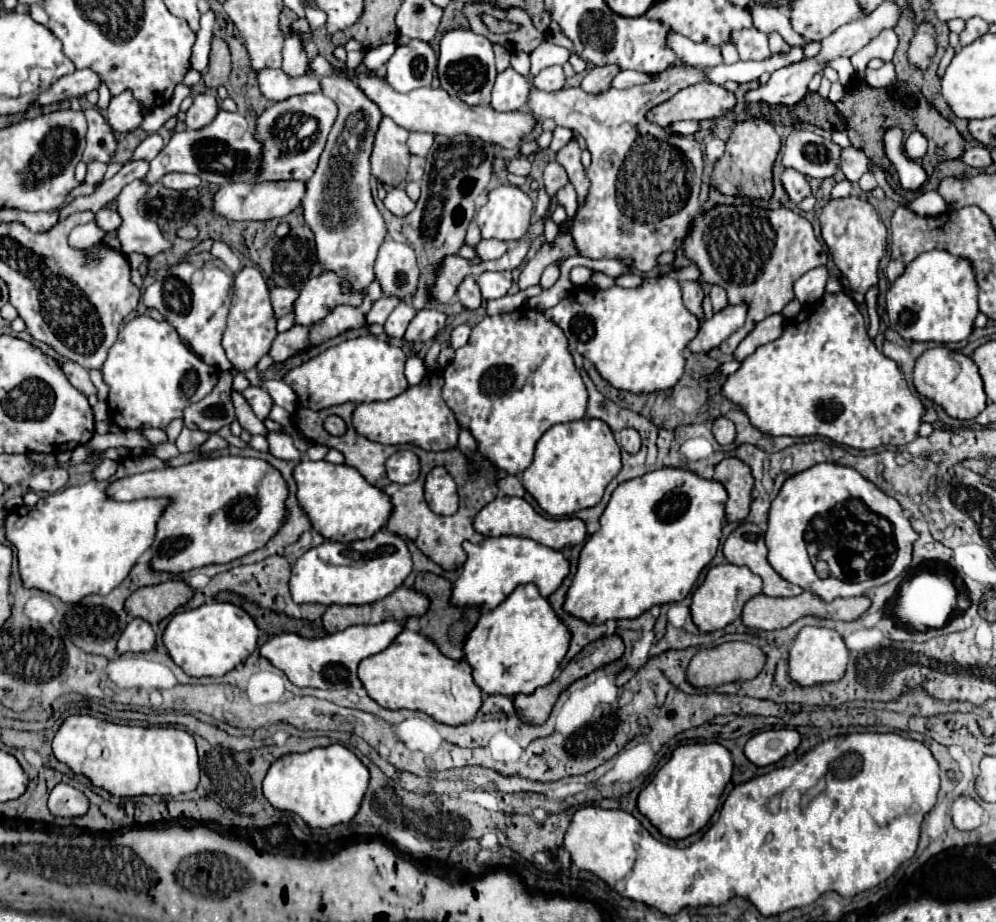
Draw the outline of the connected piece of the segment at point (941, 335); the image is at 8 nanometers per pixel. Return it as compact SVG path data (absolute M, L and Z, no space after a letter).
M931 250L919 254L907 268L905 274L899 276L889 292L887 292L887 316L891 328L909 342L937 342L937 344L951 344L969 338L973 330L973 320L979 314L977 306L977 282L973 268L967 260L953 256L945 250Z

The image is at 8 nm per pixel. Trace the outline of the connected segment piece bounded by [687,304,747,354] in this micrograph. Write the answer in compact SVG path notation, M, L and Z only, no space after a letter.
M743 304L727 306L701 324L699 334L689 342L687 348L695 354L707 354L709 350L717 348L725 338L729 338L737 328L741 328L745 324L745 316L747 308Z

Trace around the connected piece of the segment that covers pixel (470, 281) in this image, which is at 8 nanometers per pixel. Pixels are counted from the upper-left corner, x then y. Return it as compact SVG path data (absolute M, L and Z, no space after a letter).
M467 276L467 278L461 282L461 286L459 286L459 290L457 290L457 298L459 298L461 304L467 306L469 310L477 310L477 308L481 306L481 292L479 292L479 286L477 286L477 282L475 282L473 276Z

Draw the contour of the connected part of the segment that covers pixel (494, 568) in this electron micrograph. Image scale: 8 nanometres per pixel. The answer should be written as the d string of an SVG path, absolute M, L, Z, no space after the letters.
M499 536L485 538L479 544L463 542L467 560L461 568L461 576L453 584L451 602L453 606L477 606L483 612L497 608L519 584L535 584L539 594L547 598L553 594L563 578L569 574L569 560L543 544L519 536Z

